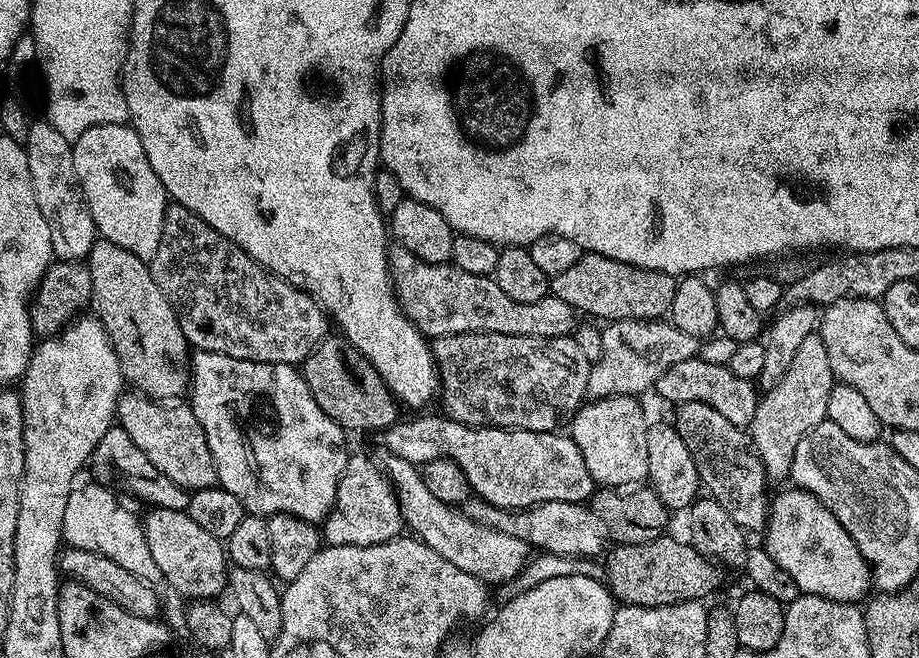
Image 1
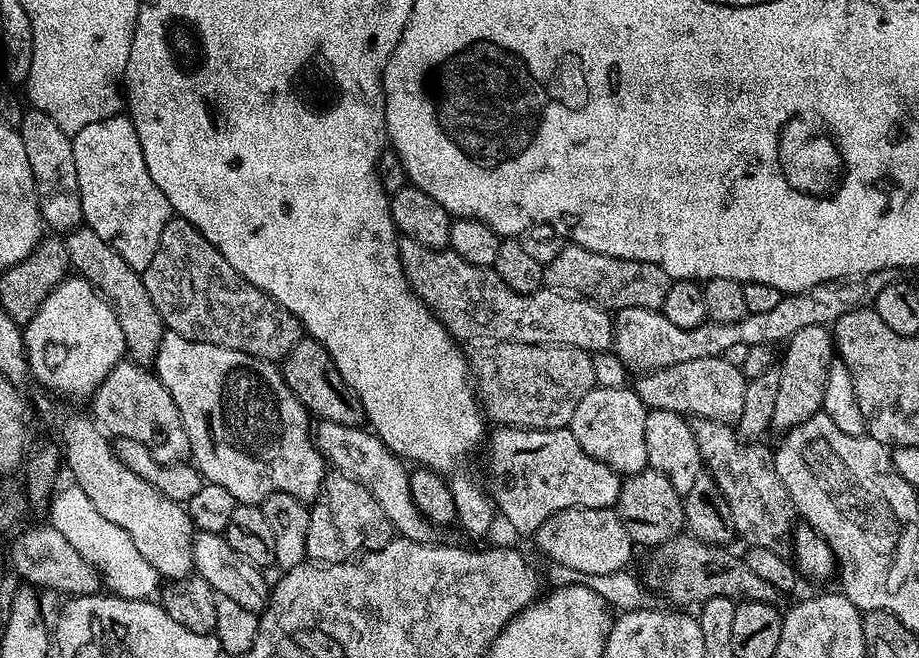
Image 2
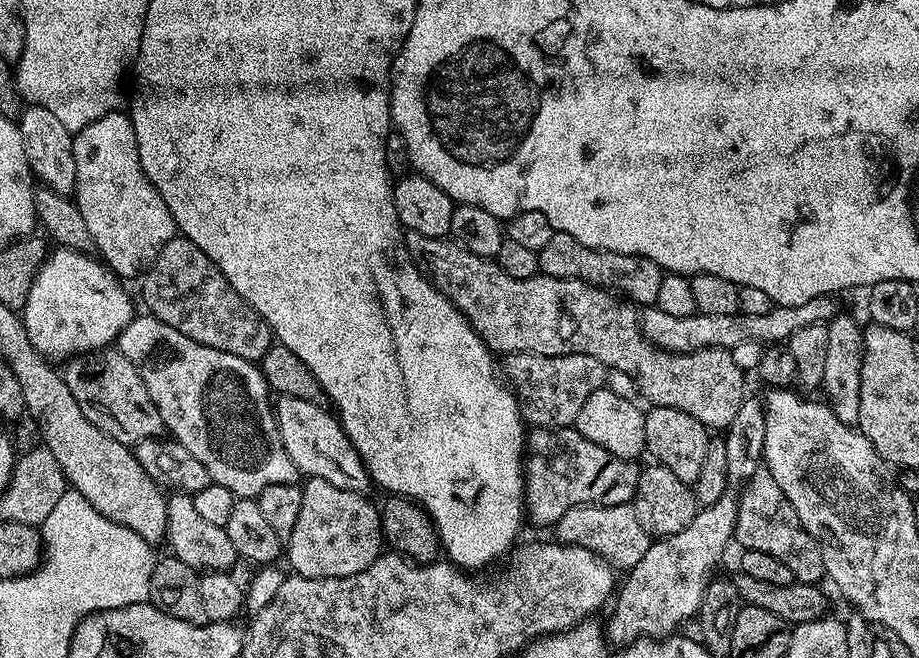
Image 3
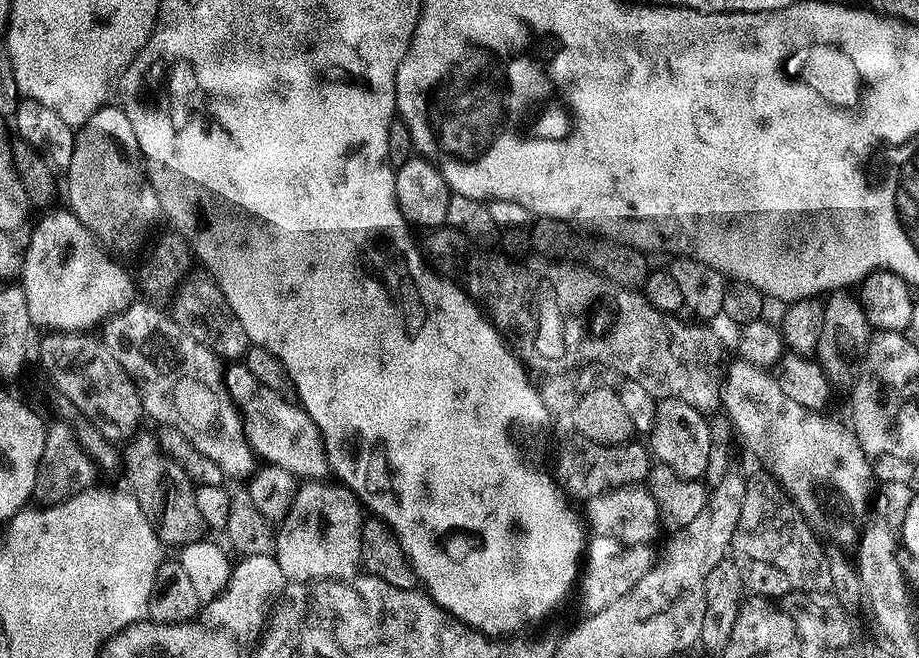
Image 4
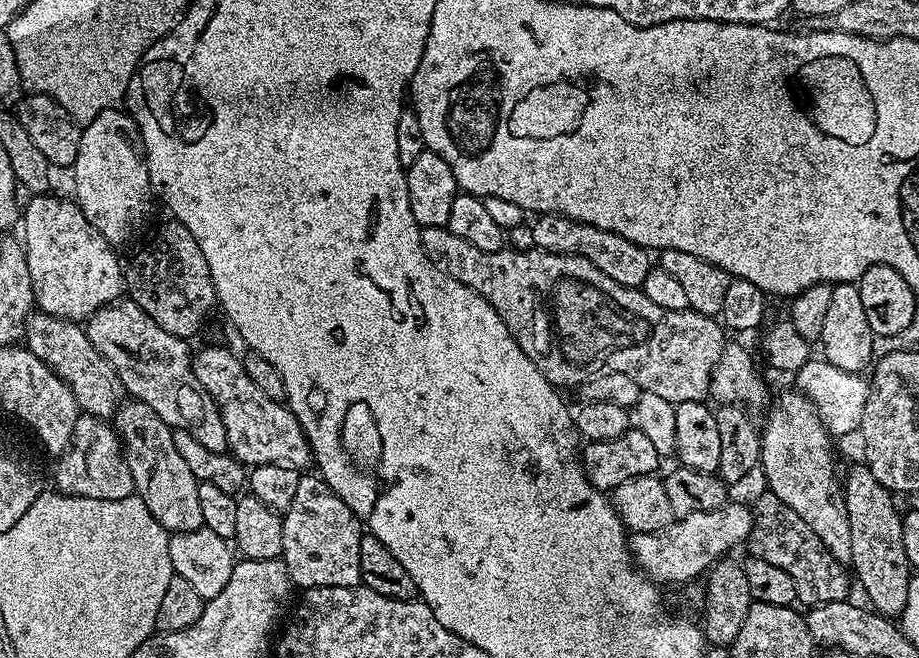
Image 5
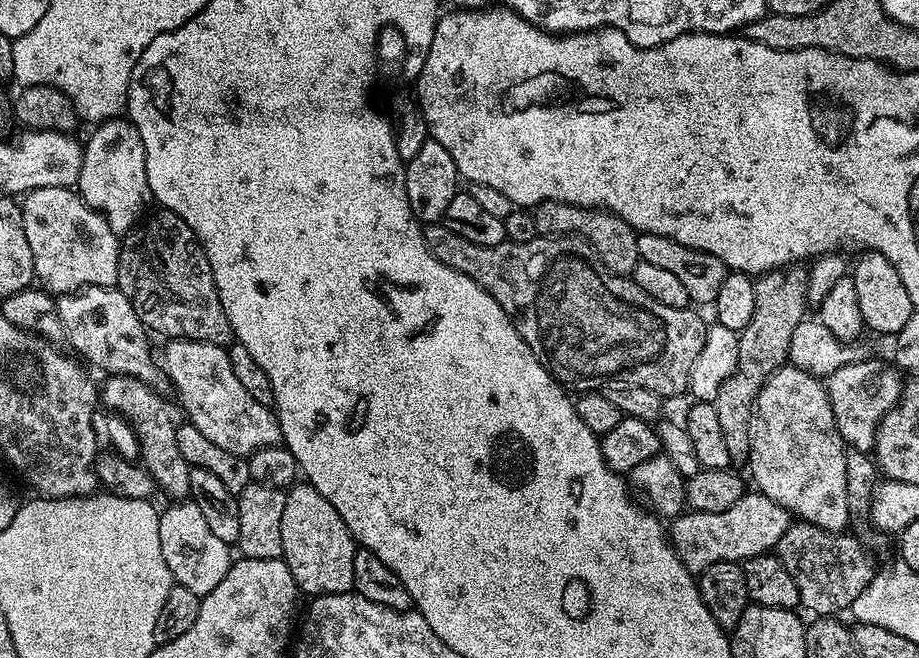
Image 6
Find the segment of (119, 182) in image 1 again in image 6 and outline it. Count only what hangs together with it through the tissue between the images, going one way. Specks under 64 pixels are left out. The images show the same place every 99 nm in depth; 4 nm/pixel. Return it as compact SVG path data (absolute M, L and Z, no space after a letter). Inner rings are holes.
M127 118L106 120L95 125L92 137L84 144L84 161L78 181L80 197L90 205L95 212L101 212L117 234L127 234L141 223L145 215L144 207L150 204L150 193L146 182L146 150L142 146L142 134L136 125Z

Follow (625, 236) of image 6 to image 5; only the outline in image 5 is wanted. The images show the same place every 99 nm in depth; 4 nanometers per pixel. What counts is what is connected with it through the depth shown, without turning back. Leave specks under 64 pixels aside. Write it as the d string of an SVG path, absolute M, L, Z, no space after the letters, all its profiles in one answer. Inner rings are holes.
M556 212L537 215L533 220L536 221L531 221L530 227L536 247L541 252L557 252L560 256L581 256L594 262L594 266L598 266L602 274L614 278L614 282L627 288L643 289L646 274L650 274L654 266L653 257L652 260L648 257L651 256L649 249L638 246L610 230L598 230L598 226L583 224L569 216L560 216Z

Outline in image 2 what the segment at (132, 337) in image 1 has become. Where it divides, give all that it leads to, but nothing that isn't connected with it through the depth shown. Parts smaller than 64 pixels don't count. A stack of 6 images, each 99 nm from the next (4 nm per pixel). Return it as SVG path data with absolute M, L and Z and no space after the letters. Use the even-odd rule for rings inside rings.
M87 226L73 228L63 237L66 250L72 259L73 269L84 279L91 282L101 296L112 305L114 314L118 318L118 326L122 326L124 346L127 355L137 364L151 365L156 359L156 352L160 349L160 340L166 331L164 320L158 314L154 302L144 285L144 277L126 264L122 254L114 250L94 230Z

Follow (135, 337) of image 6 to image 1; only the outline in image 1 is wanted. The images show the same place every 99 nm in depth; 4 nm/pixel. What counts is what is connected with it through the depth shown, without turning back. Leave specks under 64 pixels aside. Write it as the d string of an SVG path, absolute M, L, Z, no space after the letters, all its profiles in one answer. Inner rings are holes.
M196 350L190 356L191 396L190 407L206 434L219 487L230 490L242 502L245 513L267 518L285 512L315 525L328 517L350 452L344 449L345 429L314 402L299 367L259 364Z

